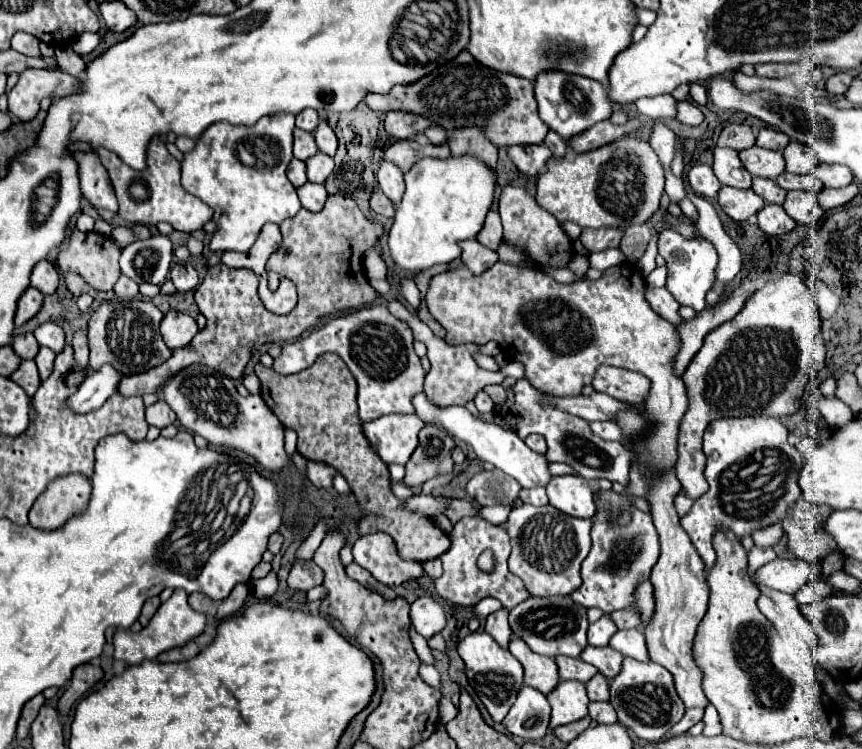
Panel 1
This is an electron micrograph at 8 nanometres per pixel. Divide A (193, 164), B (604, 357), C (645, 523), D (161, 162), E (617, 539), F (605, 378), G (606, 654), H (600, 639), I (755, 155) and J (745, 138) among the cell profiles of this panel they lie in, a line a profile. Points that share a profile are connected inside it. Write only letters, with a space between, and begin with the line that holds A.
A
B
C E
D
F
G
H
I
J

